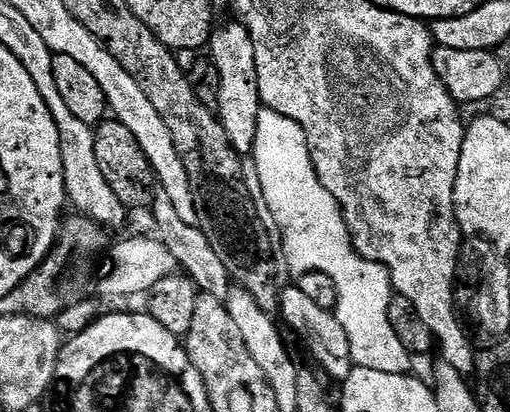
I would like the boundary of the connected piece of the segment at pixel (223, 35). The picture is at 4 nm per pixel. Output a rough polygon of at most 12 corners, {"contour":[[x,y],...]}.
{"contour":[[244,22],[214,29],[215,113],[233,149],[253,153],[255,44]]}

